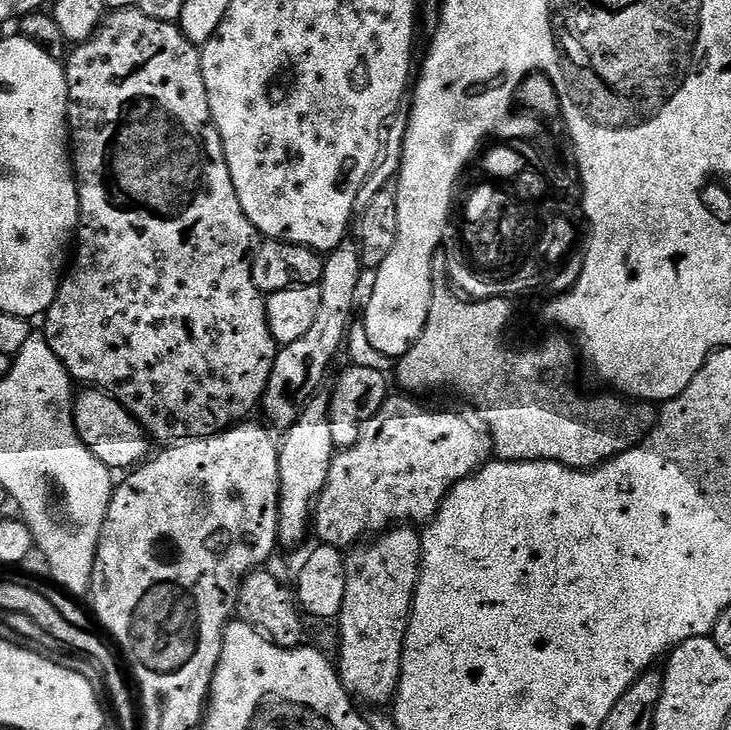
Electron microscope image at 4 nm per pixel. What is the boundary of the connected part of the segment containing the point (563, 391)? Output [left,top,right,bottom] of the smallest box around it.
[392,244,658,470]

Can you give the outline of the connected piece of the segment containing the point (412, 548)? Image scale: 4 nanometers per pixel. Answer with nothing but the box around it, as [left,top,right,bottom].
[338,526,424,706]

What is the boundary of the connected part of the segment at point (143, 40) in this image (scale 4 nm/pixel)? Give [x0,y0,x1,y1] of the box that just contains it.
[42,7,278,441]

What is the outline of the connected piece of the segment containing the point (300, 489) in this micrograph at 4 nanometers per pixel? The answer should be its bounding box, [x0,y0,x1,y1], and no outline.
[278,394,337,548]

